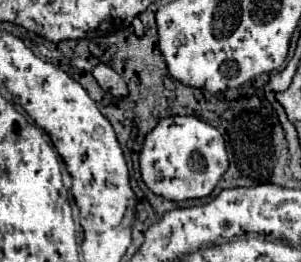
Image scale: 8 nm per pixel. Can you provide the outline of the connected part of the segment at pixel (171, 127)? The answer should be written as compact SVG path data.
M169 116L159 120L145 136L139 164L147 188L153 194L175 202L209 196L229 166L223 136L211 124L195 116Z

